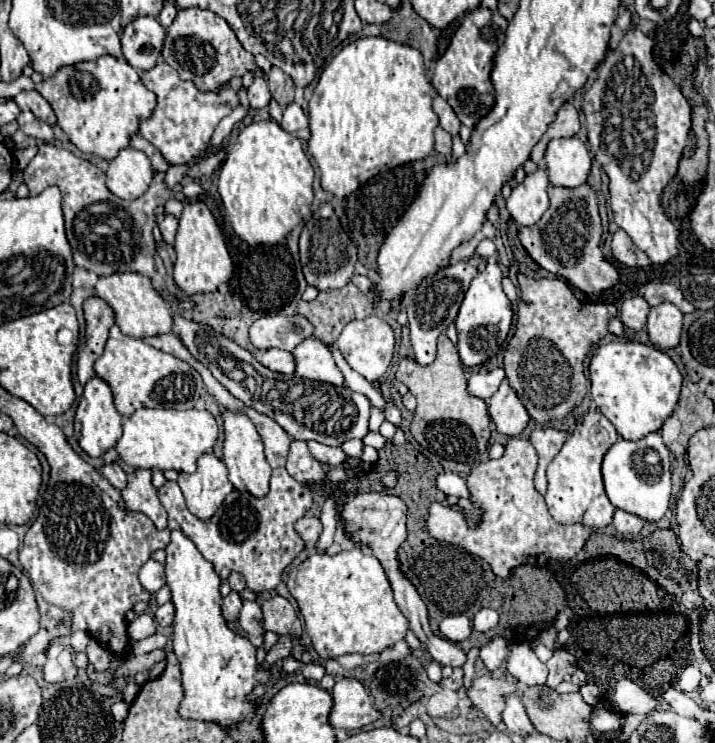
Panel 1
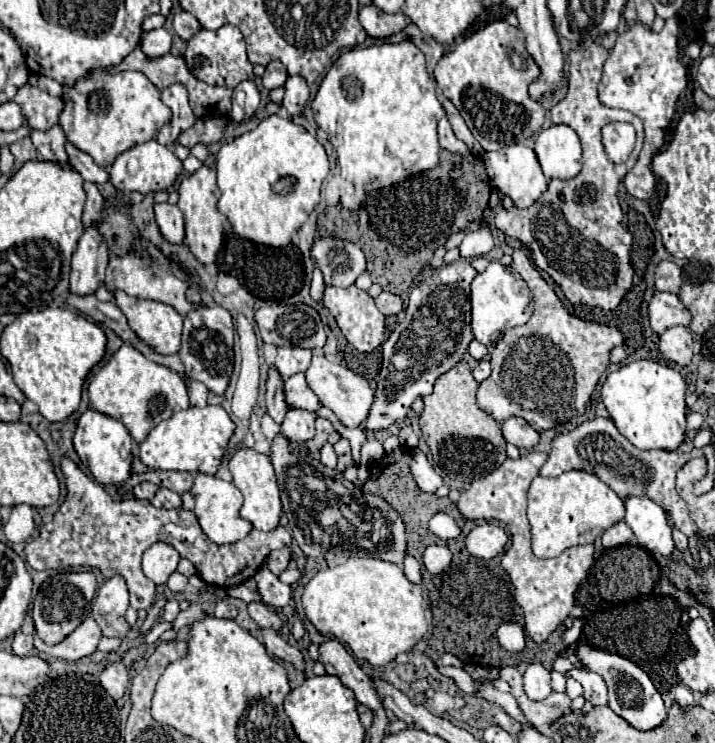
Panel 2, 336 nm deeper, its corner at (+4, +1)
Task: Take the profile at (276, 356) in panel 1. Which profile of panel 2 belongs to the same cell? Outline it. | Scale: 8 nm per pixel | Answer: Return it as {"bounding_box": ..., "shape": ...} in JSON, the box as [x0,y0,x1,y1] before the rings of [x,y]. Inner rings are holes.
{"bounding_box":[275,348,311,378],"shape":[[[279,348],[275,358],[275,368],[283,378],[289,378],[297,372],[305,372],[311,362],[311,350],[303,348]]]}

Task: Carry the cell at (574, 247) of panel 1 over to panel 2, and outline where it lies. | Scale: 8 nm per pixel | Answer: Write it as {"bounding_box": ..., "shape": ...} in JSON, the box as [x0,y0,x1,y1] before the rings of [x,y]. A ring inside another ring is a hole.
{"bounding_box":[495,42,643,310],"shape":[[[591,42],[591,44],[579,44],[569,52],[569,90],[565,100],[561,100],[557,106],[553,106],[551,116],[553,116],[553,124],[565,124],[571,126],[577,136],[581,138],[581,146],[583,146],[583,168],[581,172],[571,178],[571,180],[551,180],[549,188],[543,192],[543,196],[529,208],[519,210],[519,208],[511,208],[511,210],[499,210],[495,214],[495,224],[497,228],[507,234],[517,238],[531,254],[533,262],[545,270],[563,290],[563,294],[567,296],[567,300],[571,304],[587,304],[587,306],[599,306],[603,310],[613,310],[619,306],[619,302],[623,300],[625,292],[631,288],[633,282],[633,266],[631,266],[631,232],[627,228],[621,226],[621,206],[617,200],[617,186],[623,180],[623,176],[629,172],[629,168],[637,162],[637,154],[643,146],[643,124],[639,118],[635,118],[631,112],[627,110],[611,110],[607,106],[603,106],[599,102],[597,96],[597,84],[601,80],[601,68],[603,62],[607,60],[607,50],[599,44],[599,42]],[[611,122],[629,122],[635,126],[637,130],[637,142],[635,148],[629,156],[627,162],[623,164],[615,164],[609,160],[603,142],[601,142],[601,130],[603,126],[611,124]]]}

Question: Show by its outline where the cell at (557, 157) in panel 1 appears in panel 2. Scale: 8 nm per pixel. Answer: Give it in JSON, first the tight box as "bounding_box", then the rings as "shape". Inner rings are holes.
{"bounding_box":[535,126,581,180],"shape":[[[551,126],[541,130],[535,140],[535,154],[549,180],[573,178],[581,170],[579,136],[569,126]]]}

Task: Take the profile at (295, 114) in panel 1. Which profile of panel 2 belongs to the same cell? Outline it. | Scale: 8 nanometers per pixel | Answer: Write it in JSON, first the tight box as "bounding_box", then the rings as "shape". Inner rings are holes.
{"bounding_box":[283,76,309,118],"shape":[[[291,76],[285,82],[285,98],[283,98],[283,108],[289,112],[291,118],[299,116],[305,108],[305,102],[309,100],[309,88],[303,78]]]}

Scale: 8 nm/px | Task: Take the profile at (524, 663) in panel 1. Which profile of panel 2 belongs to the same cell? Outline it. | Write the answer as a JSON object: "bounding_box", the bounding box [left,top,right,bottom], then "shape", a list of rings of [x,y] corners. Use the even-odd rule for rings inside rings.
{"bounding_box":[523,662,551,700],"shape":[[[531,662],[523,674],[523,688],[531,700],[543,700],[551,692],[551,670],[541,662]]]}

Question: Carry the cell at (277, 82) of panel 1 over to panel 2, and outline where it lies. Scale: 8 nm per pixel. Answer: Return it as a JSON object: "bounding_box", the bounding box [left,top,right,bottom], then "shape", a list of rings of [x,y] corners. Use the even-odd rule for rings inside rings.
{"bounding_box":[263,60,289,90],"shape":[[[275,60],[275,62],[271,62],[271,64],[265,68],[265,74],[263,74],[263,86],[265,86],[267,90],[279,88],[279,86],[285,84],[287,76],[289,76],[289,74],[287,74],[285,66],[283,66],[279,60]]]}

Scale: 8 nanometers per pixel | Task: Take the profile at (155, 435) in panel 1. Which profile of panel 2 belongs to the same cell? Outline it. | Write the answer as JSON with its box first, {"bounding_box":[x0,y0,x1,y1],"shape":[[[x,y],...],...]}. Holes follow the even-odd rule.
{"bounding_box":[139,406,235,474],"shape":[[[191,406],[187,410],[173,414],[169,420],[163,420],[147,434],[147,438],[139,444],[139,460],[149,468],[215,474],[217,460],[225,454],[233,430],[235,424],[231,422],[223,406]]]}

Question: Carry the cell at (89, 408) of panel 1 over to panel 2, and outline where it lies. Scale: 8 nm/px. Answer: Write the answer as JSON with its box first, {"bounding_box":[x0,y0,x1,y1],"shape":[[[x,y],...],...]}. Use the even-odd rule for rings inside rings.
{"bounding_box":[73,408,131,484],"shape":[[[93,408],[85,410],[77,422],[77,430],[75,430],[75,436],[73,436],[73,446],[81,458],[81,462],[91,470],[93,478],[99,482],[99,484],[123,484],[127,478],[129,478],[129,472],[131,472],[131,436],[127,432],[127,428],[107,416],[107,414],[101,414]]]}

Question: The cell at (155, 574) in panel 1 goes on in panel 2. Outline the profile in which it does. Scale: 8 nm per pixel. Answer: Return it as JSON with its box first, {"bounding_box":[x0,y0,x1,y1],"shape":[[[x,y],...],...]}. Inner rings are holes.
{"bounding_box":[143,542,177,584],"shape":[[[157,542],[143,554],[143,574],[155,584],[165,584],[167,578],[175,572],[177,562],[177,550],[173,550],[165,542]]]}

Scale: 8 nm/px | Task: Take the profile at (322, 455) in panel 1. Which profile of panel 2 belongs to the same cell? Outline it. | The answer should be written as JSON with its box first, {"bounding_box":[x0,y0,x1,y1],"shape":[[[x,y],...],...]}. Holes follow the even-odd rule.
{"bounding_box":[281,410,315,444],"shape":[[[287,410],[281,434],[297,444],[311,440],[315,436],[315,414],[307,414],[307,410]]]}

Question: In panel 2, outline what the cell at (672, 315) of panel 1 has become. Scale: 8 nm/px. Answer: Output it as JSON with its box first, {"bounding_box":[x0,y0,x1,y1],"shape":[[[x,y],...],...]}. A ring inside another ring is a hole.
{"bounding_box":[659,326,693,366],"shape":[[[687,326],[667,328],[659,336],[659,350],[665,360],[671,360],[679,366],[687,366],[693,358],[693,336]]]}

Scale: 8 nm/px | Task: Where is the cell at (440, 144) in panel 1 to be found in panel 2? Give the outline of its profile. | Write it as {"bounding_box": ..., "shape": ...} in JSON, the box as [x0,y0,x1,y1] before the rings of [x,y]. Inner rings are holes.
{"bounding_box":[437,118,469,154],"shape":[[[443,118],[443,120],[439,122],[439,128],[437,128],[437,130],[439,130],[439,144],[441,144],[443,150],[459,152],[459,154],[469,154],[469,148],[455,138],[455,134],[453,134],[451,124],[447,122],[447,118]]]}

